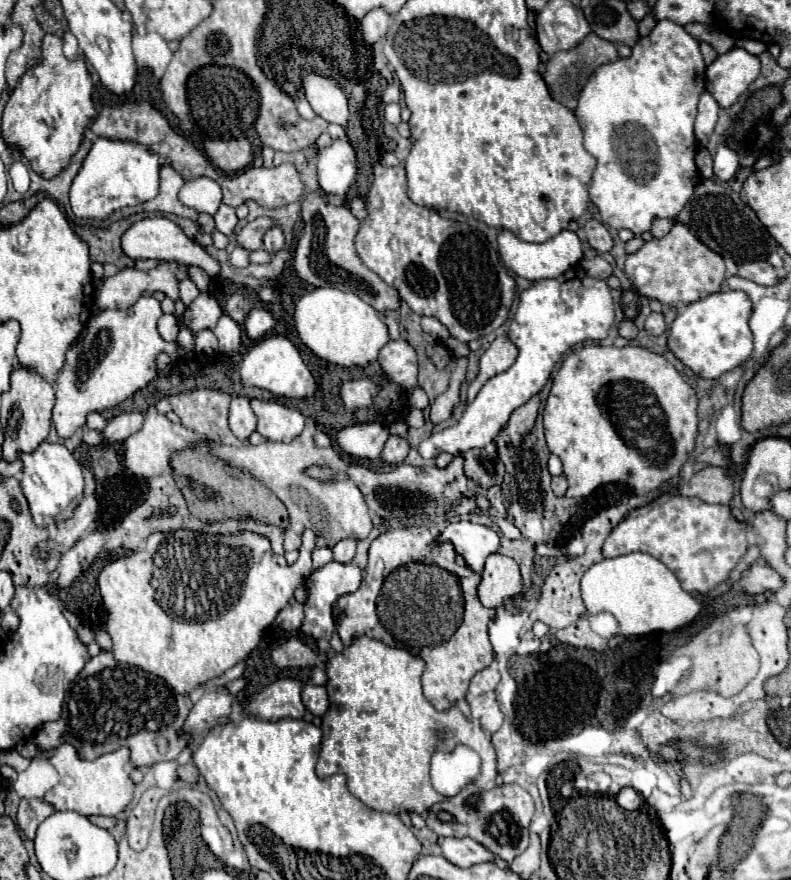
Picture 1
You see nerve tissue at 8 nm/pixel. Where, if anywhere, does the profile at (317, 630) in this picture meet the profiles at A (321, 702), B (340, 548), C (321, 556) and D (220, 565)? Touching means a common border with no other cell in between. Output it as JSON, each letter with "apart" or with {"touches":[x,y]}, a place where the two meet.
{"A":"apart","B":{"touches":[342,562]},"C":{"touches":[323,564]},"D":{"touches":[307,576]}}

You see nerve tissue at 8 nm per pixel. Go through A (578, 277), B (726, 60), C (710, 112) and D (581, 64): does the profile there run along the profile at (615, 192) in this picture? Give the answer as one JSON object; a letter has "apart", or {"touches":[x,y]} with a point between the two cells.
{"A":"apart","B":{"touches":[704,78]},"C":{"touches":[695,118]},"D":{"touches":[590,78]}}

